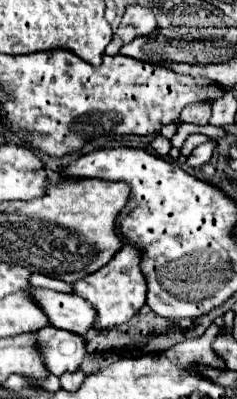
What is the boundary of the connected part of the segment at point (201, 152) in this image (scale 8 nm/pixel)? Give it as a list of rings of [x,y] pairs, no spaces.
[[[206,142],[193,150],[193,154],[187,158],[187,164],[191,166],[203,166],[211,159],[215,145],[212,142]]]

